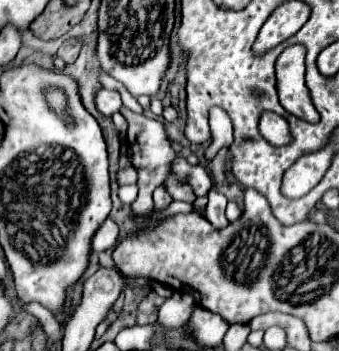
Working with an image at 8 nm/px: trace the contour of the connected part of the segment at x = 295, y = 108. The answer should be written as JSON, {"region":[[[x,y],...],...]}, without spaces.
{"region":[[[290,46],[276,60],[280,104],[306,122],[318,122],[320,114],[316,112],[304,82],[304,54],[306,50],[296,50]]]}

